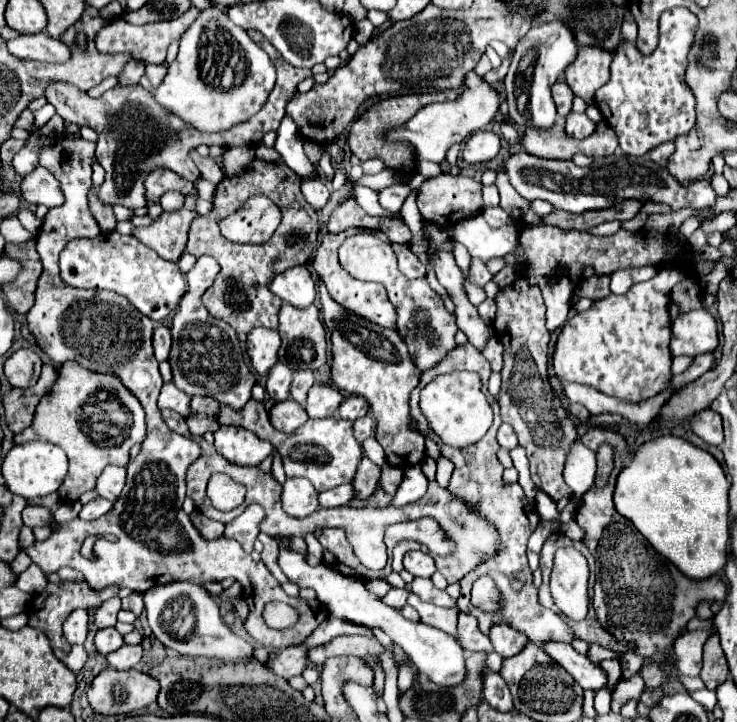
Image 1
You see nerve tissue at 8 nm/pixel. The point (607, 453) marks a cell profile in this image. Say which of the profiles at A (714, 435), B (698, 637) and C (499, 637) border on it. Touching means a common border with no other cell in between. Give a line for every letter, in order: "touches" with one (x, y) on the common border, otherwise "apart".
A: apart
B: apart
C: apart

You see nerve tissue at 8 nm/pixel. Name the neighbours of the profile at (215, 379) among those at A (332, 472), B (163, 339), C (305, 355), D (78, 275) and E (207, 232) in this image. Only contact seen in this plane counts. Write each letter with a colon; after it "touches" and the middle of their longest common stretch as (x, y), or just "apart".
A: touches (235, 409)
B: touches (170, 343)
C: apart
D: touches (184, 293)
E: touches (209, 287)

